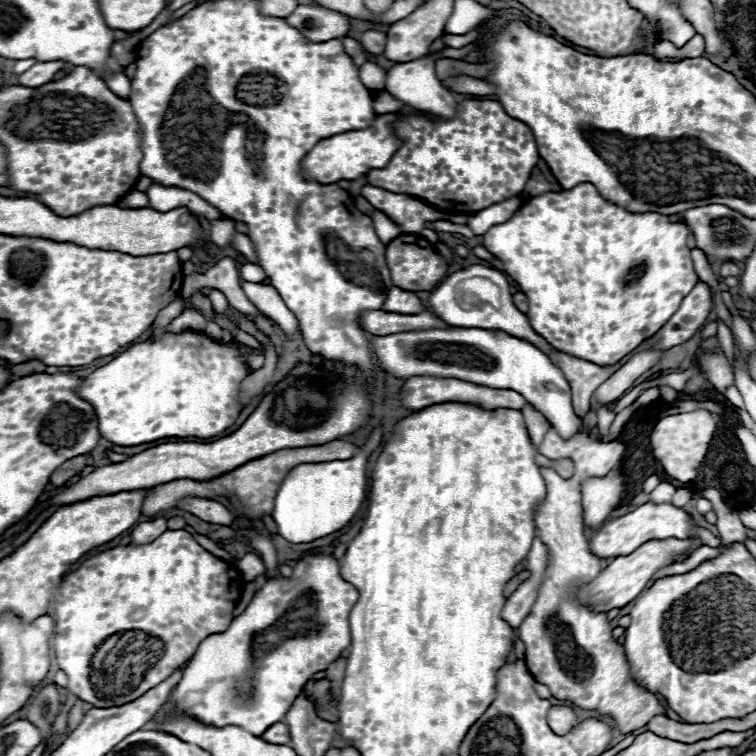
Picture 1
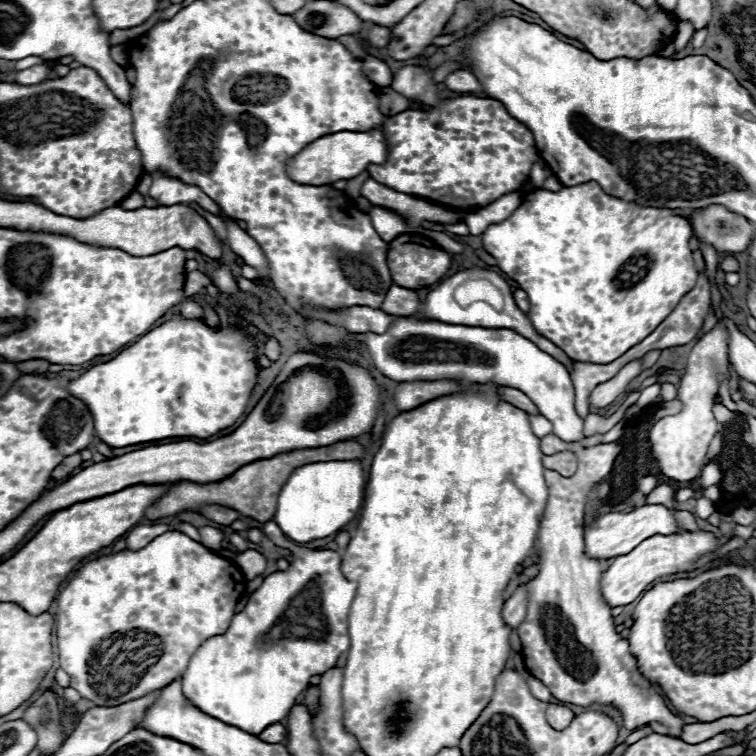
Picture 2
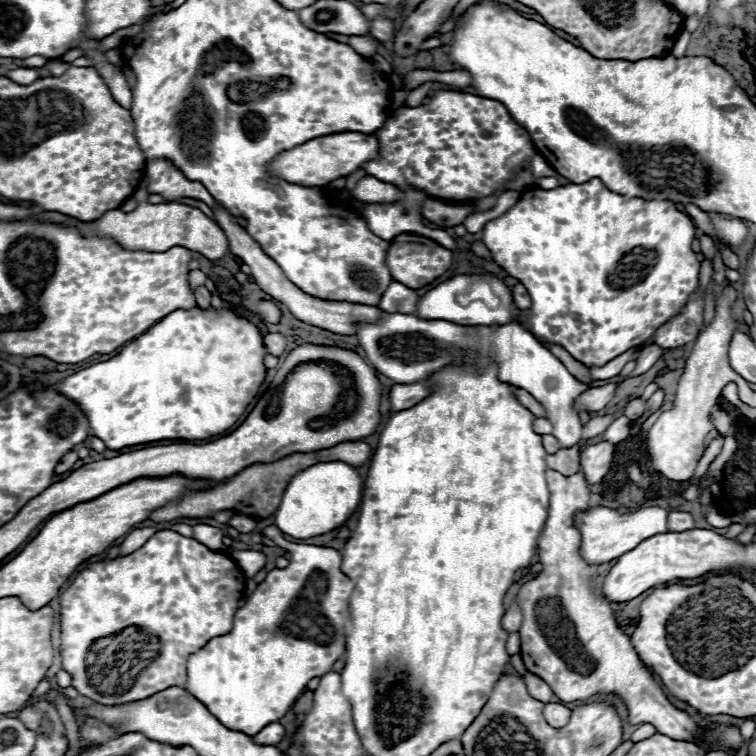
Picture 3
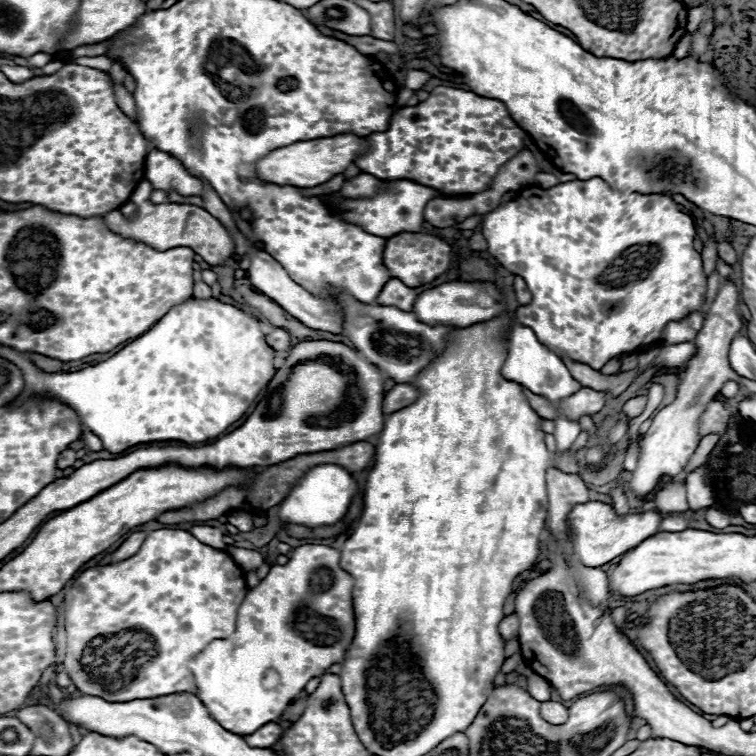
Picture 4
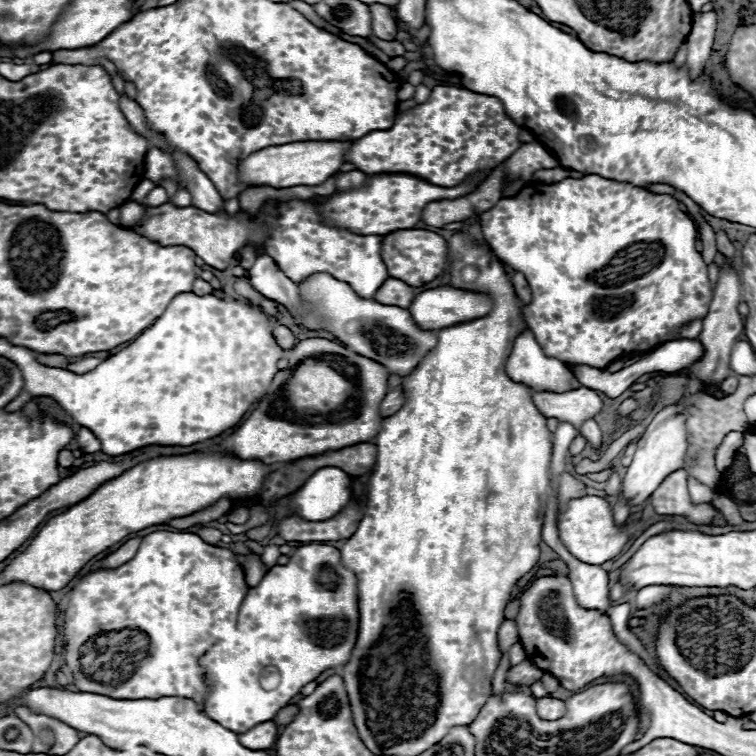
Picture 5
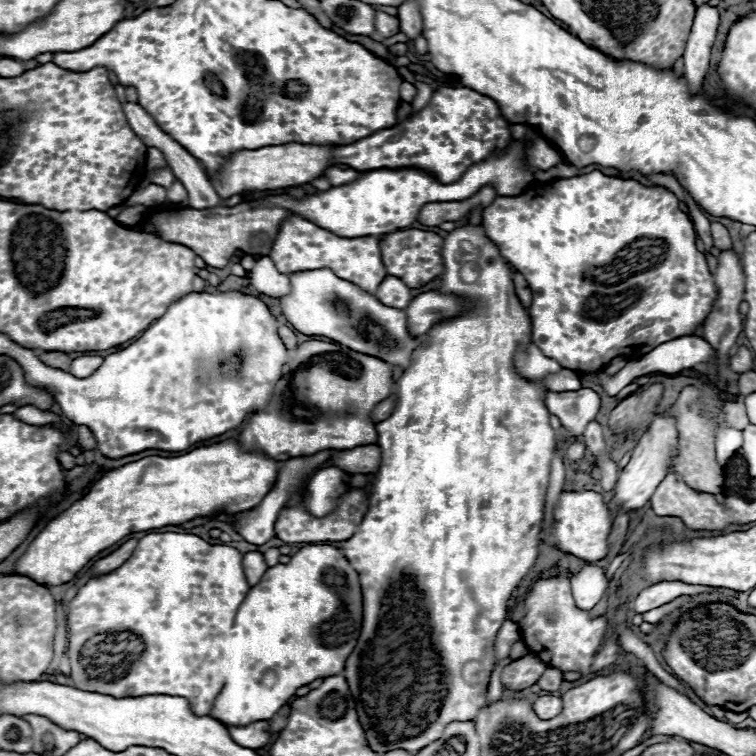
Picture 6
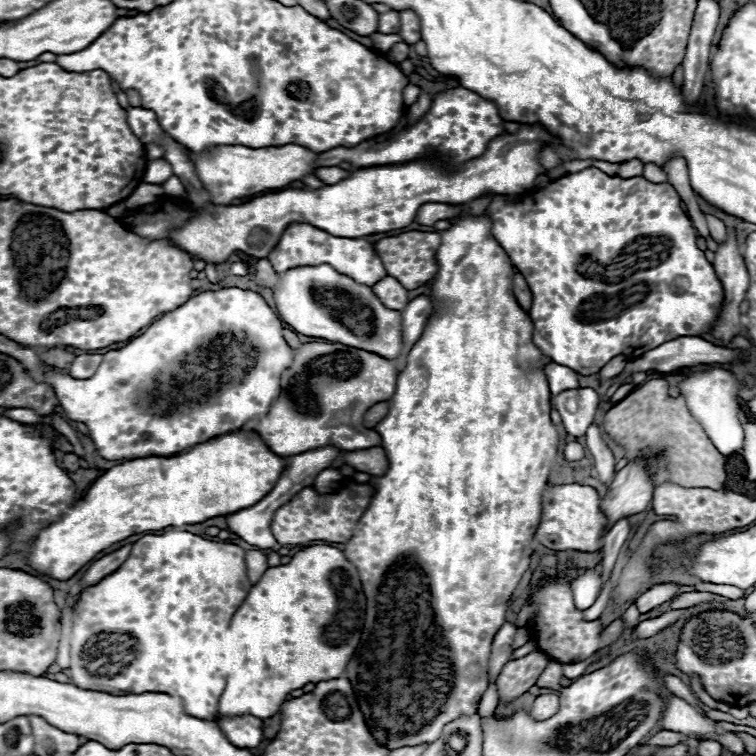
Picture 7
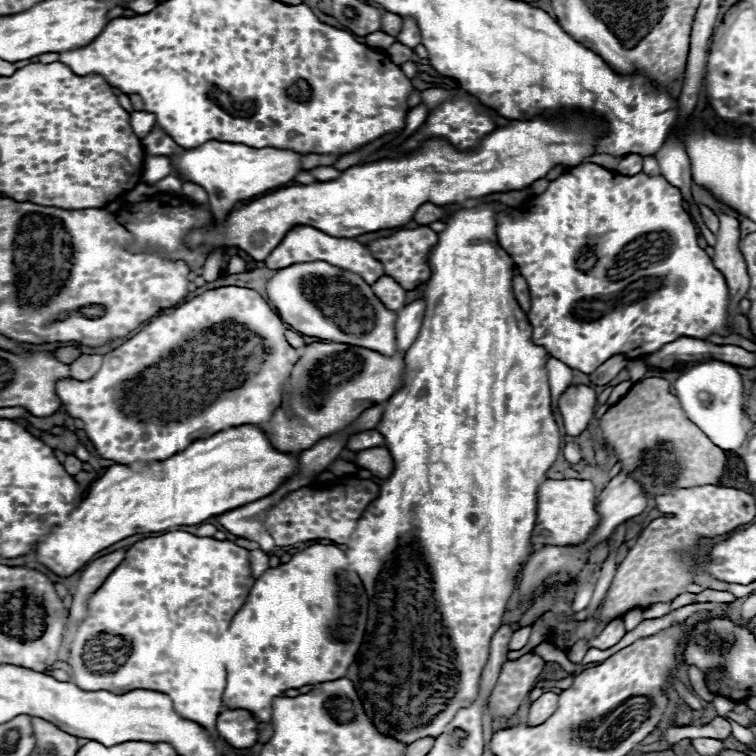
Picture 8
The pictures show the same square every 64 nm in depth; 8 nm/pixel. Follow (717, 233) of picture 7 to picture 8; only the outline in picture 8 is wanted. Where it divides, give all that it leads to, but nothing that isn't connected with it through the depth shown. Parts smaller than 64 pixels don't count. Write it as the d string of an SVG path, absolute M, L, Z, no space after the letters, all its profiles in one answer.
M700 204L700 214L702 214L706 226L716 234L718 232L718 218L716 218L716 214L708 206L702 206L702 204Z

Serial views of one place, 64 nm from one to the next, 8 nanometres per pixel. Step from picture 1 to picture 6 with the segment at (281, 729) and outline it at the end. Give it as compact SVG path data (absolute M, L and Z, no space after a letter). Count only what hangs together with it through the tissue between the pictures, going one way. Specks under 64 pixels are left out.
M260 720L260 722L250 722L246 726L226 726L232 740L244 748L262 748L264 744L268 744L270 740L270 732L268 732L268 722Z

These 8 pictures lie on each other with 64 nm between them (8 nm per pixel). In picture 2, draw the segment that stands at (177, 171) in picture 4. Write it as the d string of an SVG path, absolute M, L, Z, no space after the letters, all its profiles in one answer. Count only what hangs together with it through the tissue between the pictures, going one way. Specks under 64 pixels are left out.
M160 170L150 172L152 176L152 186L150 186L150 196L158 200L158 206L170 206L170 204L180 204L180 202L196 202L204 210L220 216L220 208L210 196L206 196L198 186L186 184L178 178L172 178Z

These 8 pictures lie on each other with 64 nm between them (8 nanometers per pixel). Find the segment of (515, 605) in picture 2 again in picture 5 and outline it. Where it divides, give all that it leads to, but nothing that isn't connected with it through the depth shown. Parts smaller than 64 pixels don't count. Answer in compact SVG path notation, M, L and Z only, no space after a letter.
M504 620L500 630L498 630L498 646L500 646L500 652L508 652L512 644L516 644L520 638L518 638L518 628L516 628L516 622L514 620Z

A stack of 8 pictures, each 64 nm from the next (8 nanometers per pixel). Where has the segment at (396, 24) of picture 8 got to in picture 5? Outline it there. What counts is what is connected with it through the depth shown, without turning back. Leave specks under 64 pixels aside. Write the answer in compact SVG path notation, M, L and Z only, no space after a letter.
M372 4L370 12L372 12L372 32L374 32L374 36L378 36L382 40L394 40L398 26L396 26L396 20L390 16L390 10L382 4Z

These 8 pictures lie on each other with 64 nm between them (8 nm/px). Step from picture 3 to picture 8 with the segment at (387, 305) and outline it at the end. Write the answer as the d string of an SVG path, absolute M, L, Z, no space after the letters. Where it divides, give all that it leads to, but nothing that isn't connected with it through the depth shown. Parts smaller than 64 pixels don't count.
M380 276L374 284L372 284L376 296L382 300L382 304L390 310L400 310L404 306L404 294L406 290L402 286L398 286L394 280L390 280L390 276Z

